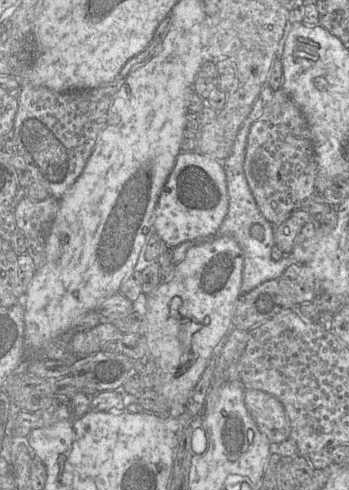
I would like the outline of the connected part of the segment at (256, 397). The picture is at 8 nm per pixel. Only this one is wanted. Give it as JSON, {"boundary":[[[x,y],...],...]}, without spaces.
{"boundary":[[[245,389],[244,401],[256,425],[272,445],[290,438],[289,418],[275,396],[260,390]]]}

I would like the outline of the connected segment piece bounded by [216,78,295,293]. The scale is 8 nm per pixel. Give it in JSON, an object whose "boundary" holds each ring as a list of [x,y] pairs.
{"boundary":[[[267,78],[266,84],[262,88],[258,98],[252,105],[248,116],[246,117],[246,119],[244,120],[243,124],[241,125],[238,131],[230,156],[222,162],[223,168],[226,174],[227,194],[228,194],[229,202],[228,202],[227,215],[223,223],[221,224],[216,236],[232,237],[242,250],[243,258],[244,258],[244,266],[243,266],[243,274],[242,274],[241,293],[247,293],[253,288],[255,288],[256,286],[268,280],[279,279],[282,276],[284,270],[290,264],[295,263],[292,261],[289,255],[284,255],[283,258],[281,258],[279,261],[274,261],[271,258],[271,249],[275,245],[274,231],[273,231],[274,226],[262,215],[261,211],[259,210],[257,203],[249,188],[248,182],[246,180],[246,177],[244,174],[244,167],[243,167],[247,138],[248,138],[250,127],[261,116],[261,114],[263,113],[264,107],[272,99],[273,93],[274,93],[274,90],[269,85],[268,78]]]}

